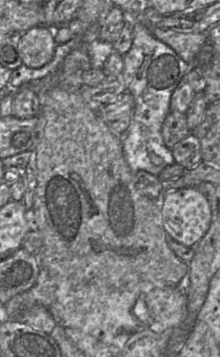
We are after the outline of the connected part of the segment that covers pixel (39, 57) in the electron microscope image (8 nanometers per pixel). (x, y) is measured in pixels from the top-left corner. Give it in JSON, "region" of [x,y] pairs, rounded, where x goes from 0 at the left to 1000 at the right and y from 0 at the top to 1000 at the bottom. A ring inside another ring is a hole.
{"region":[[[209,70],[155,73],[109,90],[86,123],[105,179],[173,193],[223,176],[259,132],[245,98],[245,81]]]}

